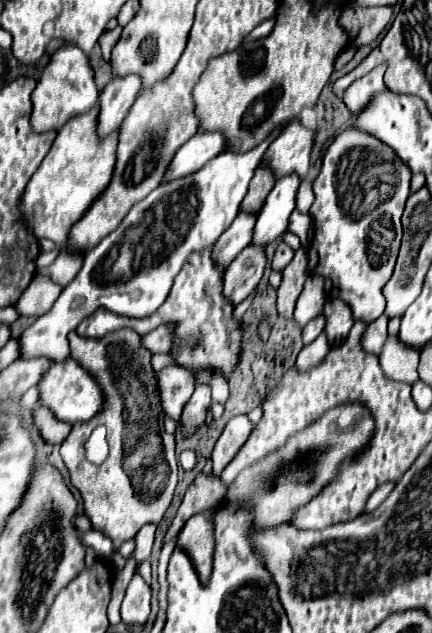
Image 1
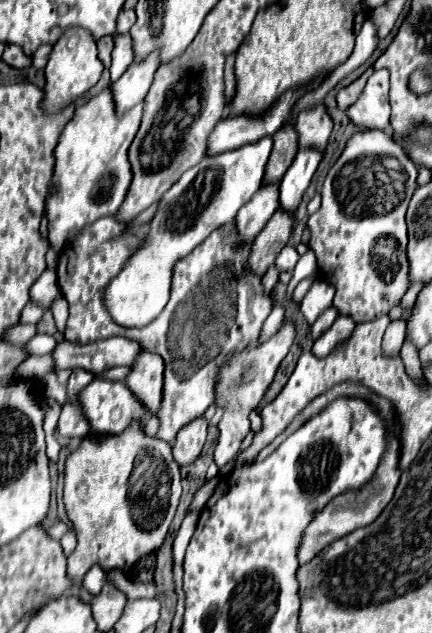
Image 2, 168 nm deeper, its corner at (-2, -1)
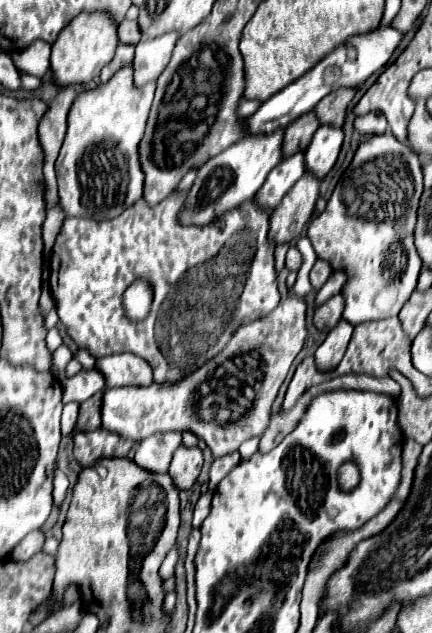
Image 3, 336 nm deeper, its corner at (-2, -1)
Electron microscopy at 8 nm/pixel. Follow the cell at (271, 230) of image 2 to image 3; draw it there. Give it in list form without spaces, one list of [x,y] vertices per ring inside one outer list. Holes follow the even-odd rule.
[[[312,173],[300,177],[272,213],[270,239],[278,245],[296,241],[316,211],[318,195],[320,179],[316,179]]]

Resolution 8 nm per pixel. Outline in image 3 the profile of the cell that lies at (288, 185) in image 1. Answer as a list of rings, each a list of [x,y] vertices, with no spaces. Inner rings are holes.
[[[322,125],[306,149],[306,171],[322,179],[334,167],[342,141],[344,141],[342,129]]]

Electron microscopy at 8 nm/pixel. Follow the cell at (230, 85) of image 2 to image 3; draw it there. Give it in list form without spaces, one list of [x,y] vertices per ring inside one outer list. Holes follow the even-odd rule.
[[[242,98],[238,105],[237,111],[238,111],[238,114],[240,114],[241,116],[249,117],[257,111],[260,105],[261,103],[258,101],[247,100],[245,98]]]

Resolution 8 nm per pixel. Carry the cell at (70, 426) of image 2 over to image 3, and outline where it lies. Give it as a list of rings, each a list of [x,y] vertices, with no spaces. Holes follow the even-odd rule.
[[[102,391],[94,393],[90,399],[86,399],[86,401],[80,405],[80,415],[78,415],[78,425],[76,425],[76,429],[82,429],[82,431],[98,429],[98,427],[102,425],[100,407],[102,407]],[[94,405],[96,405],[96,415],[94,415]]]

